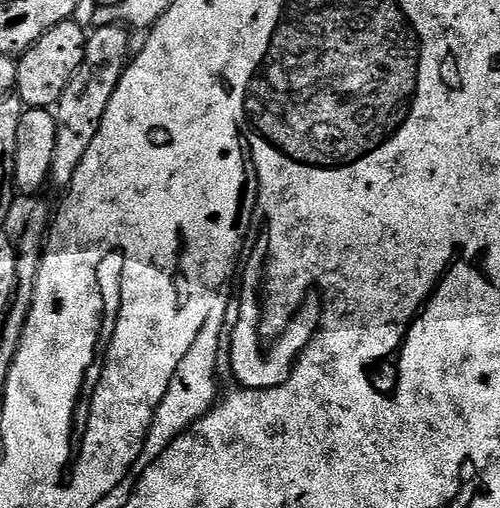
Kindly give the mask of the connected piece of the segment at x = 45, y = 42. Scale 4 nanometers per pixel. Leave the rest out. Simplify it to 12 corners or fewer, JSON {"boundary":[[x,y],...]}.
{"boundary":[[72,19],[18,58],[17,96],[46,109],[85,59],[88,34]]}

